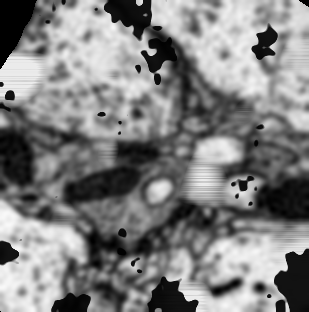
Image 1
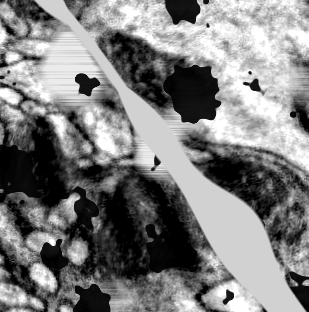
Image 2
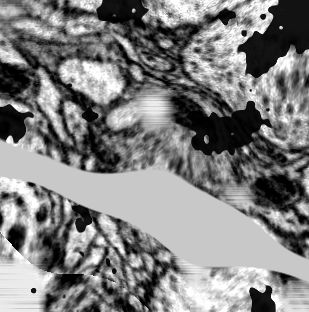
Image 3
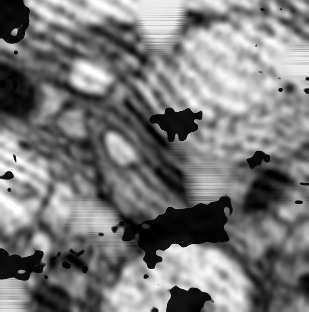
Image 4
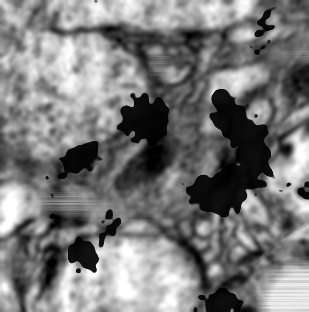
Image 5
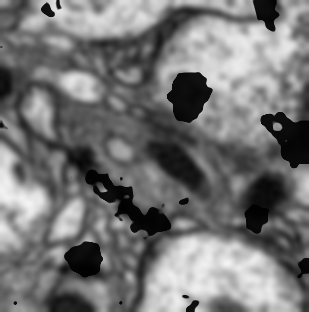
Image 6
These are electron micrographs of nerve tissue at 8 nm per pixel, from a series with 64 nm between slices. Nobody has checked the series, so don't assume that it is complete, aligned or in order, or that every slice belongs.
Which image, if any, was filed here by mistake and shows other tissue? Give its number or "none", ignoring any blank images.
2

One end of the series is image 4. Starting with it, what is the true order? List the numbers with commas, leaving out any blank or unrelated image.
4, 1, 6, 5, 3

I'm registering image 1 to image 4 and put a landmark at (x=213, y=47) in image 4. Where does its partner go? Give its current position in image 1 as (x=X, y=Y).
(x=135, y=51)

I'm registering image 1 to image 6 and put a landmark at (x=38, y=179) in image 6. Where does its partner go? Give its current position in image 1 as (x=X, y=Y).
(x=234, y=235)

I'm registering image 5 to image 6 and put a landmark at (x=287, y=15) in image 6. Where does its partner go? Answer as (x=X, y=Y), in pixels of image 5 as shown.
(x=25, y=23)

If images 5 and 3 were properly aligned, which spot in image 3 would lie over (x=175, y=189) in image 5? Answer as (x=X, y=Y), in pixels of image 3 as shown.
(x=174, y=158)

